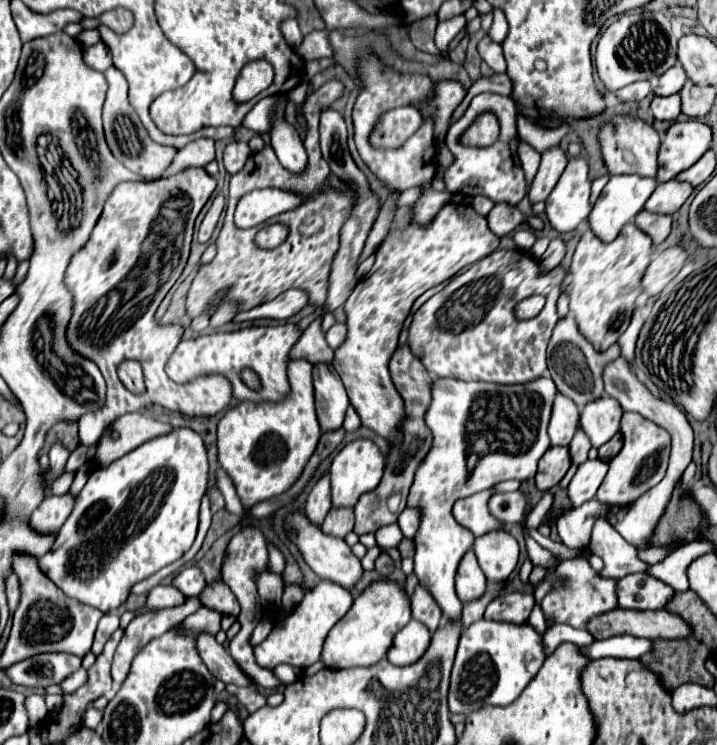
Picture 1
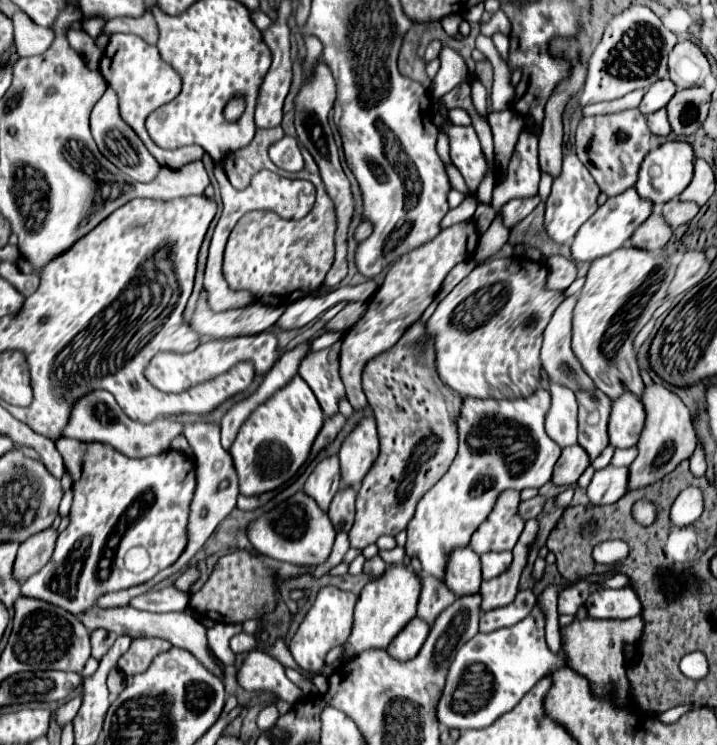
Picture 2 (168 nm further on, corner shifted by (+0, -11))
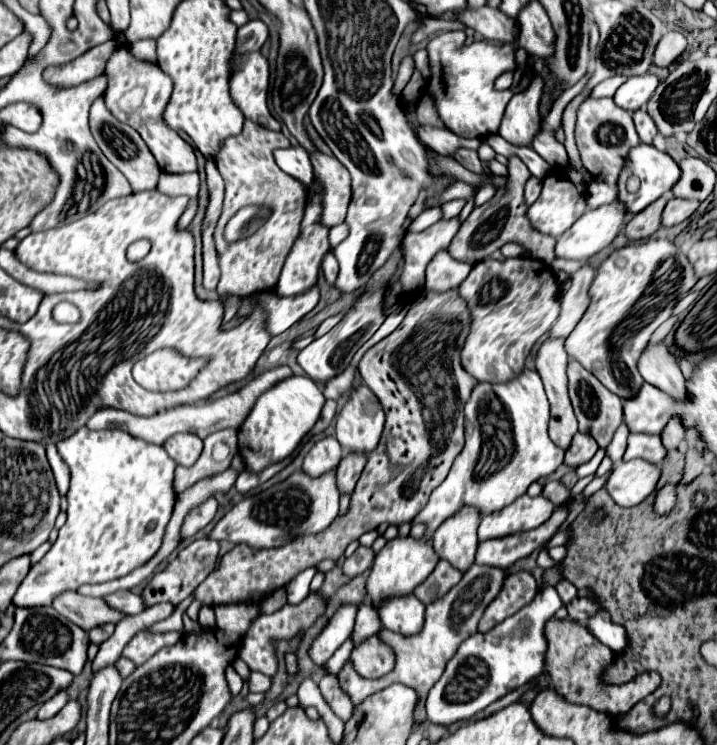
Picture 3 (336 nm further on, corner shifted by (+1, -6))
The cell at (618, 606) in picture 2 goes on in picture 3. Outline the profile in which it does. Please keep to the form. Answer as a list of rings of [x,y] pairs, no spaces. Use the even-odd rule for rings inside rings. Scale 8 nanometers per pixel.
[[[574,598],[572,602],[566,604],[566,610],[568,610],[568,618],[570,618],[570,620],[574,620],[574,622],[578,622],[578,624],[586,624],[586,620],[588,620],[592,614],[600,612],[602,608],[600,608],[600,604],[596,604],[596,602],[590,600],[590,598]]]

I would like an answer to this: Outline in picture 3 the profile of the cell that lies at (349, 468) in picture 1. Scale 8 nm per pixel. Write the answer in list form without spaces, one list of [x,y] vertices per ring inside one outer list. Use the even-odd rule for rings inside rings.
[[[364,386],[352,388],[336,418],[336,440],[348,452],[372,452],[384,428],[384,410],[378,398]]]

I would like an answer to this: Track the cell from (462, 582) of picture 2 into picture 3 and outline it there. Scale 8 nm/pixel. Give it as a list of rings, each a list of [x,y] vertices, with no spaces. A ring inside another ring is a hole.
[[[462,506],[456,514],[452,514],[432,536],[434,550],[440,558],[454,562],[458,570],[466,572],[474,562],[476,546],[478,546],[478,524],[482,514],[474,506]]]

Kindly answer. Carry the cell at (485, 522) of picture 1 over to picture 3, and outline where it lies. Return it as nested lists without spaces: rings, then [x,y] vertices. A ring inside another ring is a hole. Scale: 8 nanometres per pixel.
[[[522,494],[516,498],[510,506],[504,506],[502,510],[496,510],[492,514],[486,514],[478,528],[480,540],[490,538],[502,538],[506,534],[514,534],[518,530],[532,530],[540,524],[544,524],[554,510],[554,504],[544,498],[536,496],[530,498],[528,494]]]

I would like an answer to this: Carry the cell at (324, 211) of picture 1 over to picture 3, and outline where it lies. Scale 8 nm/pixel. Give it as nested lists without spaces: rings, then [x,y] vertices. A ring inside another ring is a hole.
[[[246,120],[242,132],[238,136],[226,138],[214,158],[226,184],[222,214],[214,230],[218,264],[222,270],[222,278],[216,288],[218,294],[226,292],[236,296],[250,296],[254,292],[264,292],[270,290],[270,286],[276,286],[278,270],[282,270],[282,262],[294,244],[294,238],[298,238],[302,214],[306,208],[306,190],[302,184],[298,184],[298,180],[284,174],[274,162],[274,149],[288,147],[289,140],[270,138],[278,138],[278,134],[252,120]],[[246,204],[266,204],[272,208],[272,216],[250,238],[244,238],[236,244],[226,244],[222,230],[228,218],[232,218],[232,214],[236,214],[236,210]]]

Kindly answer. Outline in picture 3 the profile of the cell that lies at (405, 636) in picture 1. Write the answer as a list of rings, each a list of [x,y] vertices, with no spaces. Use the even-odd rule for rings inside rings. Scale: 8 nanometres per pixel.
[[[414,594],[386,598],[380,606],[380,620],[386,630],[410,636],[424,624],[424,604]]]

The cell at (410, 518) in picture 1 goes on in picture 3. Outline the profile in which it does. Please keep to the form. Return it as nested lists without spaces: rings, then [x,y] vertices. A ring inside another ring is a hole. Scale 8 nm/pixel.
[[[388,526],[388,530],[384,532],[384,538],[390,542],[376,554],[376,560],[368,578],[368,598],[376,606],[380,606],[384,598],[390,598],[394,594],[412,594],[414,588],[428,578],[428,574],[434,570],[434,566],[440,560],[440,556],[434,552],[432,542],[426,542],[424,538],[416,540],[412,536],[406,536],[406,538],[402,536],[396,538],[396,536],[398,536],[398,528]]]

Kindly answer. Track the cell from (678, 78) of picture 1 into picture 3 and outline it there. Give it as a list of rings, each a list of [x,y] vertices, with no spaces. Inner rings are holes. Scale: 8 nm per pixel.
[[[642,74],[642,76],[630,76],[614,94],[614,104],[624,108],[624,110],[638,110],[646,106],[650,100],[650,94],[654,94],[654,86],[658,86],[658,78],[652,74]]]

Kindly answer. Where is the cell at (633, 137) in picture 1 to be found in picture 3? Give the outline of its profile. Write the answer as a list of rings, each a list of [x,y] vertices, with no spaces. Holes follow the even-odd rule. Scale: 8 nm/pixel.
[[[588,96],[580,104],[578,114],[576,114],[576,144],[578,144],[582,164],[592,174],[592,178],[608,182],[610,186],[616,186],[618,174],[624,166],[628,150],[640,144],[638,134],[634,130],[632,112],[626,112],[626,110],[614,106],[612,98]]]

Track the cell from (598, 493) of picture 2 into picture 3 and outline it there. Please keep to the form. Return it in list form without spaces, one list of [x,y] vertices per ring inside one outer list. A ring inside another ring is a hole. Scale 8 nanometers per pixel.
[[[630,460],[630,462],[618,462],[614,464],[606,490],[620,506],[638,506],[644,502],[658,484],[660,478],[660,466],[646,462],[646,460]]]

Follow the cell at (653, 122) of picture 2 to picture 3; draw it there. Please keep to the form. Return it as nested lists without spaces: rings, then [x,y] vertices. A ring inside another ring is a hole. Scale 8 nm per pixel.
[[[640,108],[640,110],[634,112],[634,126],[636,126],[636,132],[638,132],[640,142],[642,144],[652,144],[654,136],[658,134],[658,130],[656,130],[652,118],[646,114],[644,108]]]

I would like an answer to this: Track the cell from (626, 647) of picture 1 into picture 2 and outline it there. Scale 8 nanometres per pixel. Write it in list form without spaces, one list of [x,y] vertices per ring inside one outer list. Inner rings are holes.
[[[539,607],[521,623],[493,633],[477,633],[467,641],[449,667],[447,685],[437,705],[439,723],[449,729],[489,727],[497,717],[511,711],[523,695],[545,675],[567,667],[567,655],[553,653],[545,643],[545,617]]]

